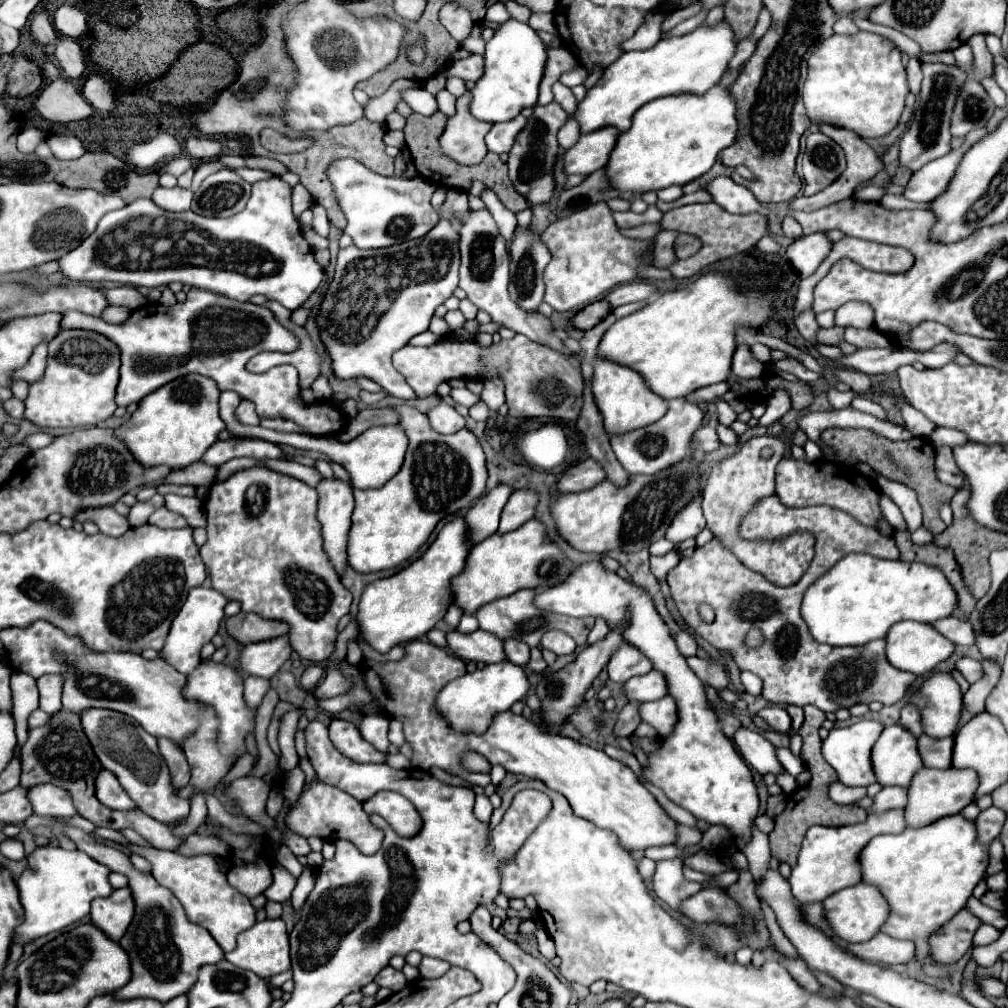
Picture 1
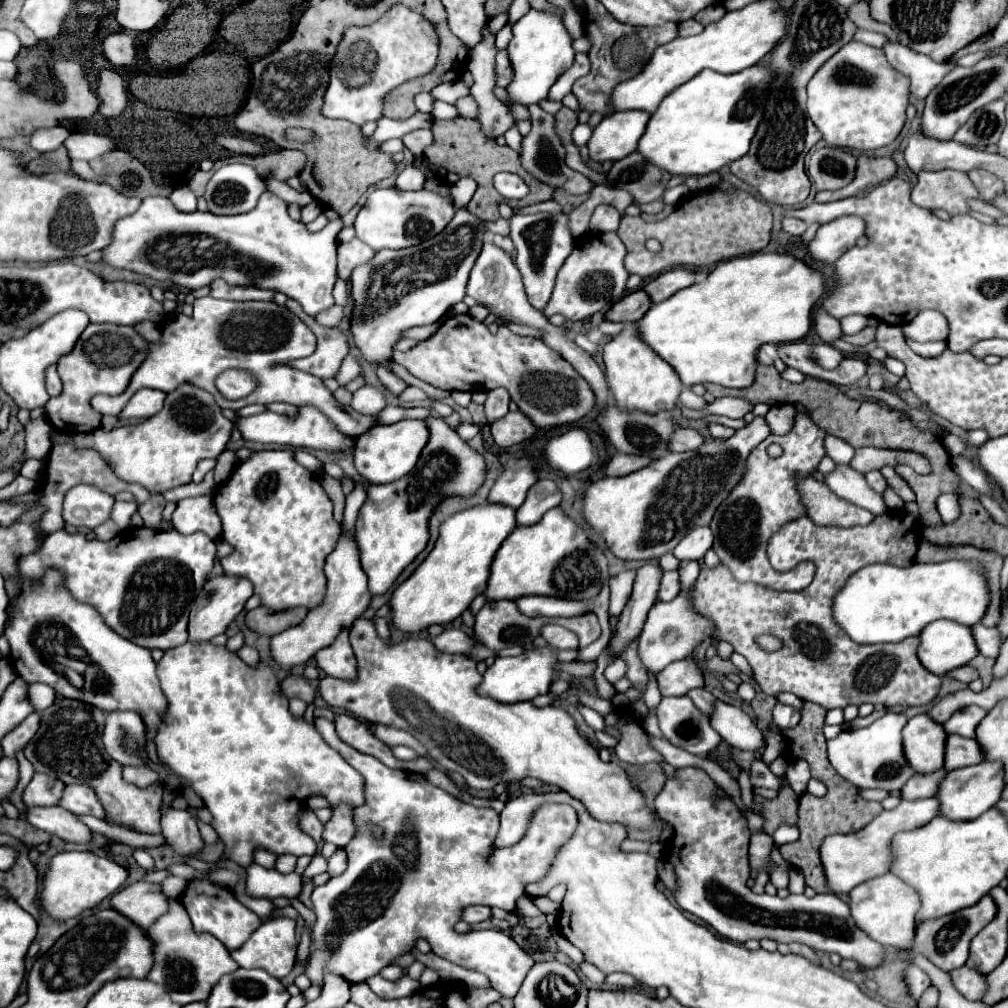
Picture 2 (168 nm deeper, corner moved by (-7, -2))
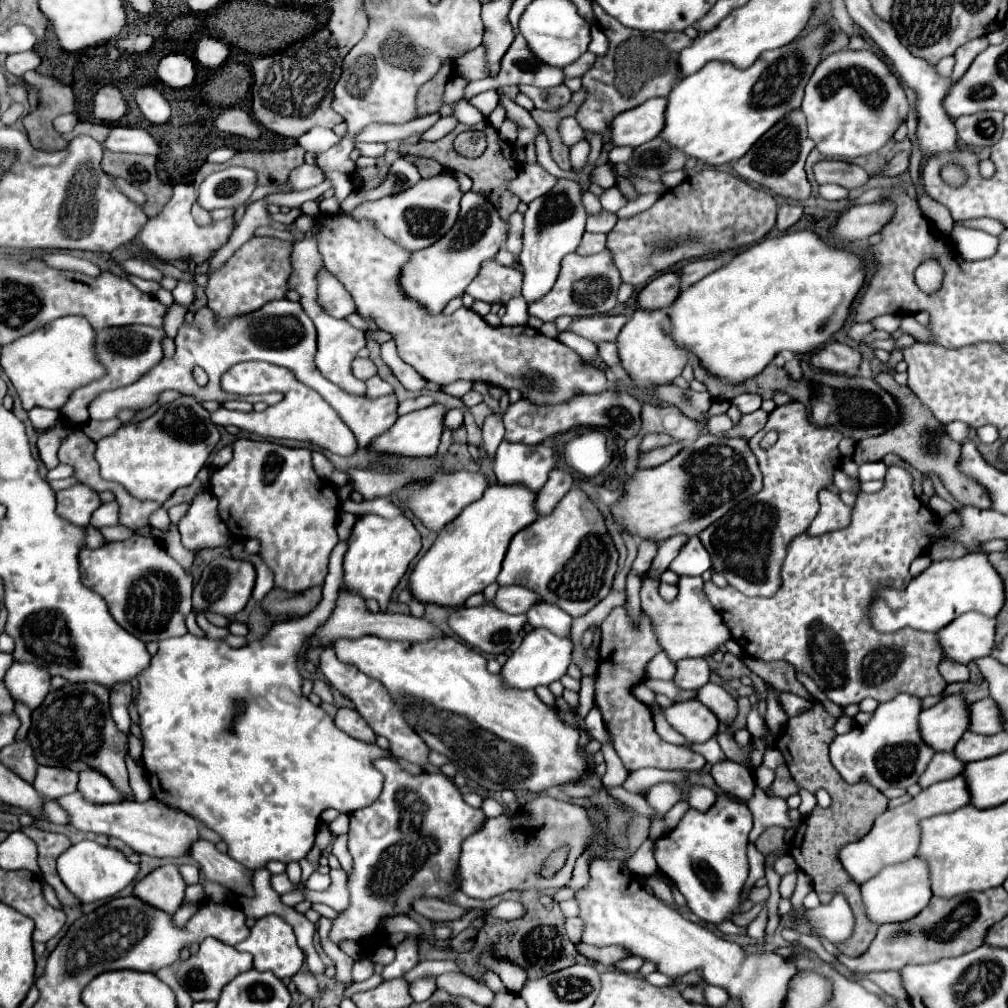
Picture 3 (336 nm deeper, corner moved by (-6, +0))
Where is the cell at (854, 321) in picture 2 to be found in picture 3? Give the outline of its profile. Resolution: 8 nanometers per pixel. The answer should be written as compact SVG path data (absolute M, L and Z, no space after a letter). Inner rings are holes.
M887 314L887 316L877 316L877 318L873 318L871 320L871 324L873 324L873 328L877 328L877 330L885 330L885 332L895 332L897 328L899 328L899 322L901 322L901 316L897 316L897 314Z

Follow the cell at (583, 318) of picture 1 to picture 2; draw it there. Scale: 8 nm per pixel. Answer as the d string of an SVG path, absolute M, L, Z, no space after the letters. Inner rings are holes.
M640 288L624 296L620 302L616 302L616 306L612 306L612 310L606 312L606 318L614 322L638 322L648 312L650 306L652 306L652 300L648 292Z

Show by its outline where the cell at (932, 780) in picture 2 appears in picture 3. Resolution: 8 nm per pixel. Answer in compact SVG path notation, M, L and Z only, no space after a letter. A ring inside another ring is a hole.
M937 752L931 758L931 764L927 764L923 776L919 776L917 784L921 788L929 788L935 782L943 782L959 776L961 770L963 770L963 762L959 762L951 752Z

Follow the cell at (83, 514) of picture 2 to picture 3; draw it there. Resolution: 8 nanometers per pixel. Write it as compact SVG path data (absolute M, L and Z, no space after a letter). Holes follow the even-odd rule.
M73 484L65 490L57 492L57 514L75 524L75 526L89 526L89 520L93 512L101 506L101 498L93 488L87 488L85 484Z

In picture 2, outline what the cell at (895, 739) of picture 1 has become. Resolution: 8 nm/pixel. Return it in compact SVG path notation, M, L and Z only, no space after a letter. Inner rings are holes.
M918 714L908 720L902 730L904 754L916 772L934 772L944 766L944 746L946 730L942 724L928 718L928 714Z

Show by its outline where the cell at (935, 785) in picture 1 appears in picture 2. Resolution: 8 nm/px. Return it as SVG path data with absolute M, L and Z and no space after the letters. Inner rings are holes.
M984 760L974 766L952 770L948 772L944 784L940 784L940 790L936 794L940 800L940 814L952 820L974 820L980 814L984 814L986 810L990 810L992 806L996 806L996 802L1002 798L1004 786L1006 784L1004 784L1002 762Z

